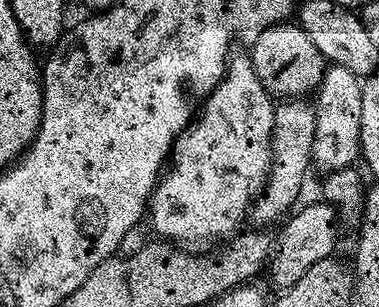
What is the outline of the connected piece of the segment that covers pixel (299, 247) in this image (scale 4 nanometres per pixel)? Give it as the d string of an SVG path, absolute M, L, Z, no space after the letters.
M309 203L305 208L294 210L280 224L281 236L275 239L275 246L267 264L267 275L273 278L277 289L284 289L295 285L311 265L330 258L334 254L333 246L337 243L337 227L339 228L339 215L332 203Z

